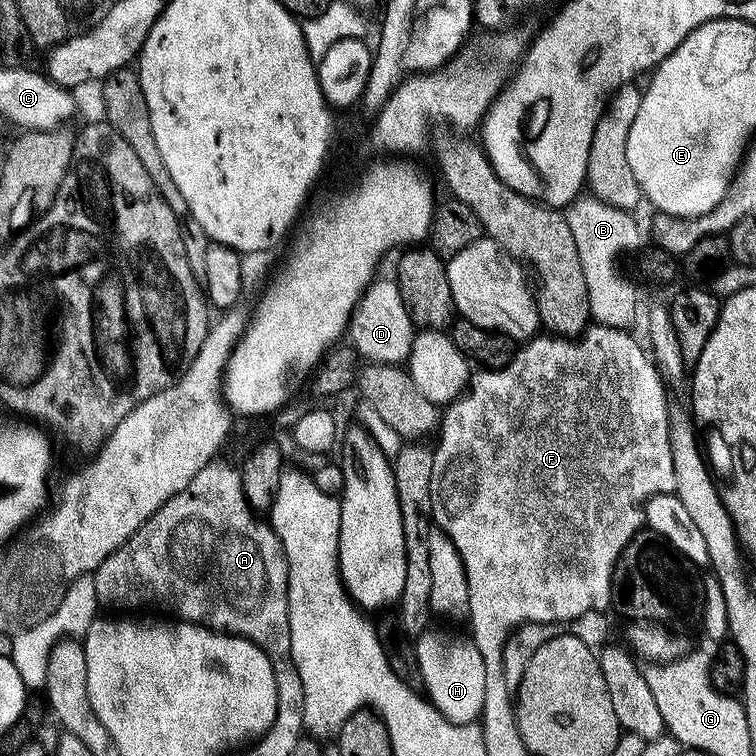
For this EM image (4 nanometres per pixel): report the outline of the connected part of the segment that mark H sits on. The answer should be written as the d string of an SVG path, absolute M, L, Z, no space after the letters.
M428 630L417 637L416 658L420 661L420 672L426 686L425 693L429 701L443 714L448 721L455 724L475 723L481 714L482 702L485 701L486 676L482 656L478 653L476 645L471 641L462 642Z

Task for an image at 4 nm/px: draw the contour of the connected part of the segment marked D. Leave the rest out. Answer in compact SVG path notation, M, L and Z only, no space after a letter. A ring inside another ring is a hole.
M373 279L367 290L360 295L356 309L352 311L346 329L347 339L356 353L373 364L403 365L411 354L414 325L395 279Z

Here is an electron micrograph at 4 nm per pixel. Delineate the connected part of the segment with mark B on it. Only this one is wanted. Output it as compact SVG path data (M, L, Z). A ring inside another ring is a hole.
M591 194L578 196L564 210L564 218L568 222L568 226L574 237L576 250L578 250L578 259L580 259L580 266L582 267L582 273L586 281L591 319L596 324L605 325L610 329L629 329L632 326L630 324L636 318L636 312L638 310L638 294L636 288L620 272L617 264L621 250L624 252L634 250L640 244L640 228L634 216L631 211L609 205Z

